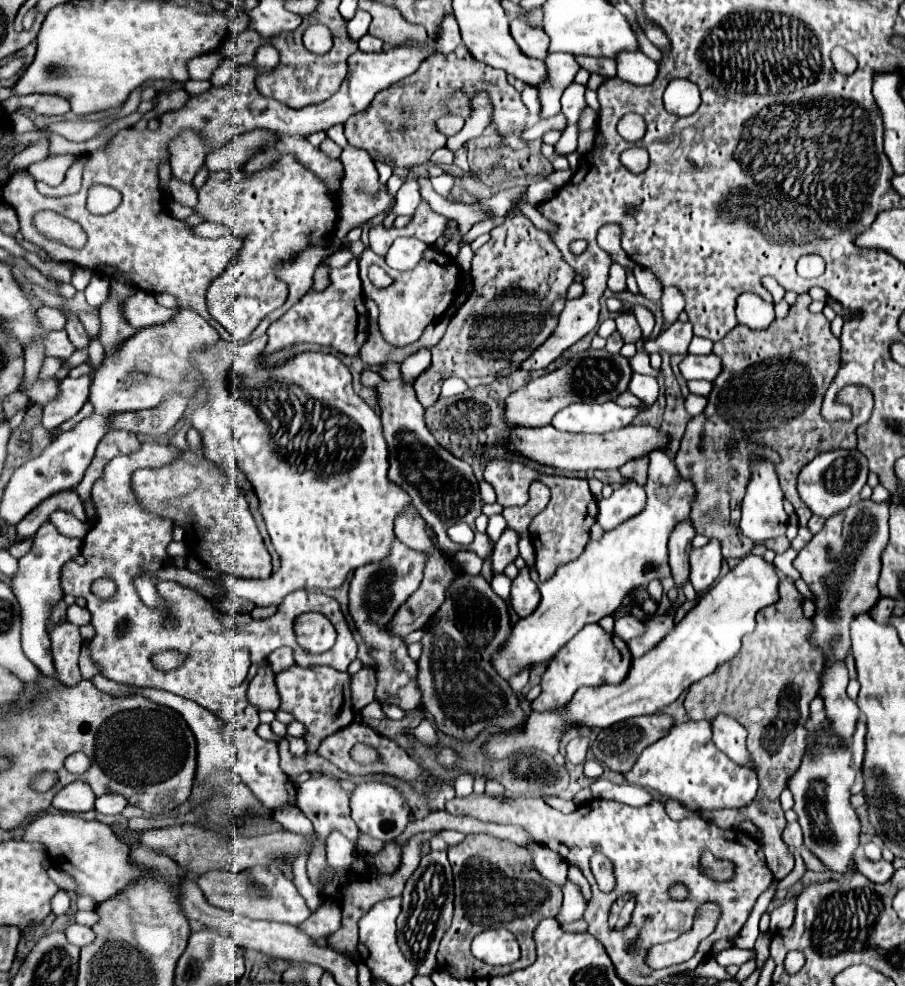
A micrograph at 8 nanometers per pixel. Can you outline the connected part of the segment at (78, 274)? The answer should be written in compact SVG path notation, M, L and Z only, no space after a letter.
M76 268L71 280L74 288L76 288L77 291L84 291L84 288L88 286L88 282L90 282L90 270L86 270L86 268Z

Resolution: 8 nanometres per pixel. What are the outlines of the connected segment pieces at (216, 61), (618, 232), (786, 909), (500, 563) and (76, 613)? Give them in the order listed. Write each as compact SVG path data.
M204 54L204 56L196 56L196 58L190 58L186 68L188 68L188 74L192 80L208 80L212 76L212 72L216 70L216 66L220 66L222 62L222 54Z
M609 224L609 228L602 228L597 236L597 243L602 246L614 262L618 262L626 272L632 272L636 268L636 262L632 262L620 246L620 238L622 238L622 228L620 224Z
M784 902L776 910L772 910L770 916L772 916L770 932L776 932L780 928L788 928L792 924L792 920L794 920L794 902Z
M506 528L492 554L492 570L504 572L504 568L510 562L514 562L516 556L518 556L518 534L512 528Z
M72 604L72 606L68 608L68 622L78 624L78 626L90 624L90 612L88 612L88 608L82 608L82 606L78 606L78 604Z

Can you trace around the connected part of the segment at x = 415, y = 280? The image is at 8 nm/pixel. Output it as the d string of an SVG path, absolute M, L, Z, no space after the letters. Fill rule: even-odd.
M428 248L422 262L410 270L410 272L392 272L390 276L394 278L394 282L386 288L376 288L368 277L368 269L374 263L374 260L384 260L380 256L376 256L370 249L364 250L359 259L359 276L362 281L363 294L372 298L378 304L379 318L378 325L382 331L384 339L398 347L403 347L410 342L416 342L424 328L436 320L440 314L444 314L444 310L452 304L454 300L454 288L458 284L458 268L454 266L454 262L450 262L450 258L446 260L446 264L438 262L438 256L446 256L434 248Z

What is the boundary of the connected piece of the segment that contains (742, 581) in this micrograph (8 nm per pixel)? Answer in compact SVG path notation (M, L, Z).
M748 554L744 556L722 580L718 580L686 614L686 618L672 628L672 632L642 658L632 660L630 674L622 684L616 686L598 686L598 688L579 688L564 708L564 712L532 712L526 728L514 734L498 734L490 738L484 746L488 758L508 758L526 748L538 748L552 756L558 752L560 738L564 736L564 726L568 722L580 722L586 726L608 728L616 722L656 714L664 706L672 704L690 684L712 674L722 662L734 658L740 650L744 634L750 634L756 626L754 616L760 608L776 604L778 596L778 576L772 562L766 562L762 556Z

